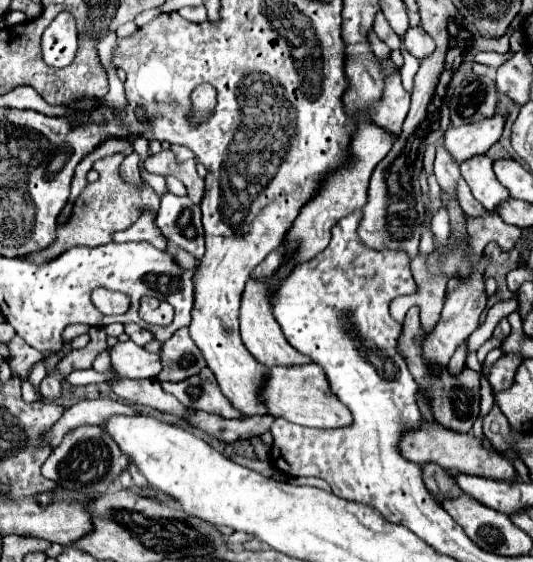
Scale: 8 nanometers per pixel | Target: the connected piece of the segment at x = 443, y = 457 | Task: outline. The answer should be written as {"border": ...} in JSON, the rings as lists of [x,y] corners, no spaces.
{"border":[[[423,423],[419,431],[405,435],[405,439],[401,441],[399,447],[401,447],[401,453],[405,459],[409,459],[421,467],[427,463],[435,463],[443,469],[455,469],[459,473],[477,475],[477,477],[485,477],[485,479],[493,479],[493,481],[505,481],[505,483],[517,481],[517,471],[515,471],[513,463],[507,461],[503,455],[483,449],[481,441],[471,433],[455,433],[437,423],[435,425]]]}

